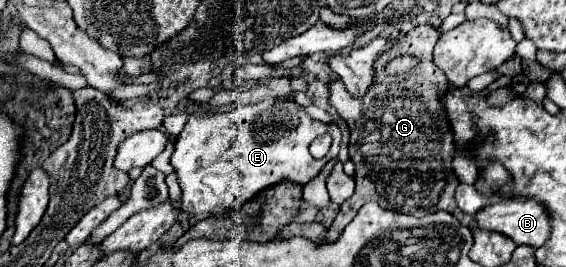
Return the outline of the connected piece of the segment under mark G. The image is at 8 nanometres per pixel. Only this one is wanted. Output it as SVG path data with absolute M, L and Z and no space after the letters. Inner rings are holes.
M418 26L406 34L398 46L376 60L376 80L362 100L356 100L340 80L330 84L330 104L350 126L350 160L356 166L356 190L340 206L326 242L336 242L340 238L342 230L364 202L378 202L382 208L404 214L416 214L416 210L458 212L454 200L458 178L452 170L452 130L440 102L442 92L450 86L444 72L440 72L432 62L436 40L438 32L432 26ZM398 56L414 56L420 64L404 74L388 76L384 66L390 58Z

